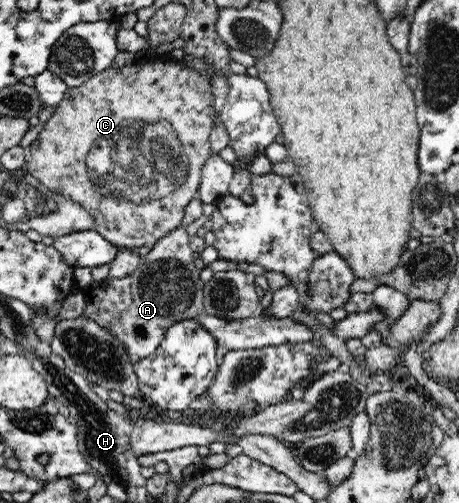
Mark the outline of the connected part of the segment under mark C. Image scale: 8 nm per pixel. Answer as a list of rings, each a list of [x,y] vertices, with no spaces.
[[[147,53],[142,54],[137,56],[137,60],[131,65],[124,65],[120,69],[114,69],[111,66],[100,74],[96,73],[82,85],[69,87],[62,101],[53,109],[51,117],[45,122],[45,126],[36,140],[24,148],[26,161],[23,171],[38,178],[44,187],[50,189],[52,193],[62,194],[75,203],[80,203],[90,215],[94,216],[94,220],[96,220],[95,230],[110,243],[126,249],[140,248],[144,245],[150,248],[154,247],[154,244],[161,237],[169,234],[182,223],[184,209],[197,196],[202,168],[211,155],[210,133],[214,119],[218,118],[214,101],[213,89],[208,80],[195,69],[188,67],[183,60],[175,61],[168,58],[168,55],[159,58],[157,56],[151,57]]]

